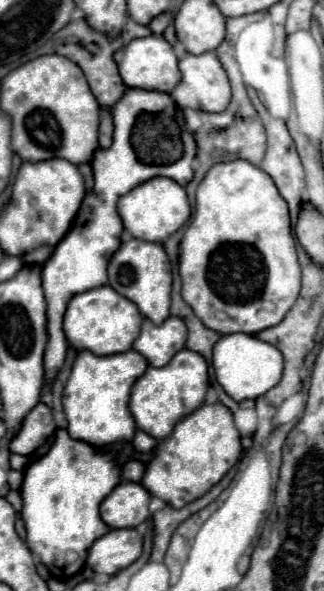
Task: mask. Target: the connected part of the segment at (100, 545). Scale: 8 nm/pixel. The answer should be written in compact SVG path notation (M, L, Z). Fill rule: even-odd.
M112 529L92 543L86 567L94 573L116 575L142 553L142 537L134 529Z

